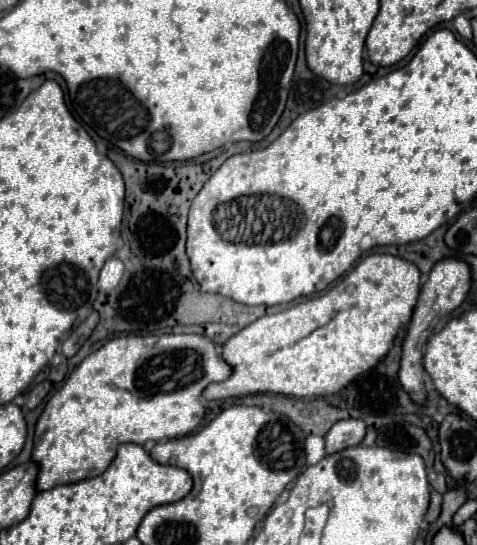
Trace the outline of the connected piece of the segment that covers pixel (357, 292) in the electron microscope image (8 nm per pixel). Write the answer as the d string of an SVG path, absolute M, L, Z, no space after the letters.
M367 255L327 293L303 301L285 311L263 315L223 345L221 357L231 367L231 375L223 383L211 383L203 391L205 399L243 397L253 393L277 393L297 398L326 396L341 391L355 377L373 369L391 349L401 323L411 319L419 299L419 269L393 255Z

